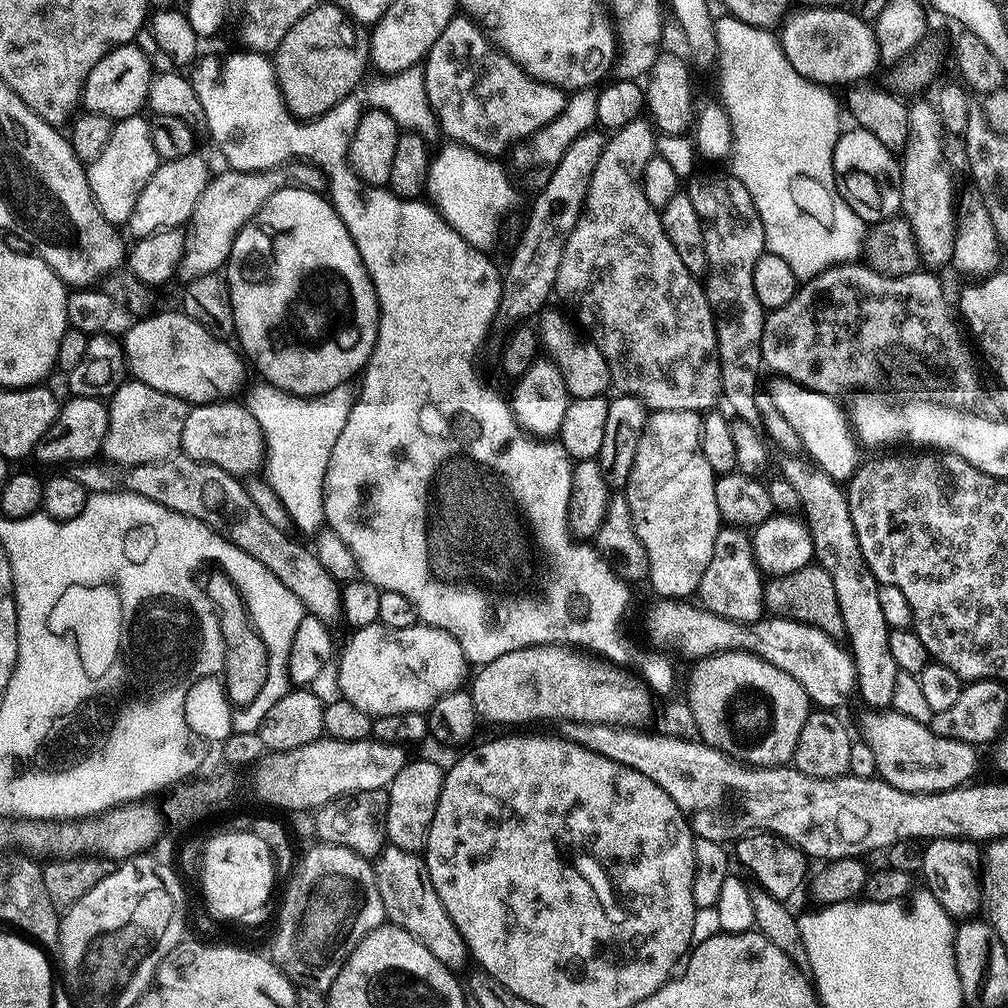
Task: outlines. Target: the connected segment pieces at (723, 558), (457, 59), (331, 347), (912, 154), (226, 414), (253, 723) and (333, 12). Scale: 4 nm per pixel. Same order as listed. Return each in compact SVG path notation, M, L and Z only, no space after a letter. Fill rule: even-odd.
M735 526L721 527L718 538L714 538L714 554L710 554L710 566L706 566L702 574L698 589L699 603L716 616L749 624L765 615L764 585L761 570L752 554L749 533Z
M464 14L453 16L446 30L438 34L438 42L434 42L423 61L422 71L426 94L439 131L445 132L449 141L464 144L483 156L499 157L499 152L510 147L515 140L522 136L528 138L539 132L560 117L566 103L565 93L561 89L526 74L493 45L473 19Z
M285 186L277 190L258 210L258 214L254 214L254 218L250 218L250 222L246 222L246 226L242 226L238 238L234 238L234 246L230 250L226 265L226 279L230 290L230 306L234 314L234 326L236 327L234 336L235 339L240 339L239 351L243 353L251 367L253 364L264 375L261 377L267 383L272 384L275 388L281 388L284 392L289 392L291 396L307 398L321 396L334 390L334 386L349 383L355 372L356 375L363 373L364 365L372 357L372 351L376 345L380 304L376 300L376 291L368 276L366 266L358 254L358 246L354 246L354 238L350 238L350 230L346 230L342 218L336 212L336 207L332 205L331 199L327 195L303 186Z
M924 98L908 104L908 144L902 149L900 166L900 212L913 232L919 263L928 270L940 270L936 268L947 269L952 263L958 222L952 210L952 180L942 149L940 116L933 103L920 99Z
M217 402L189 407L186 422L182 426L180 448L183 455L197 462L206 462L226 470L237 478L252 476L266 464L264 432L258 426L254 414L243 403Z
M270 570L264 572L262 578L244 578L244 588L248 588L248 602L254 602L254 610L257 611L262 622L262 631L266 637L268 645L272 648L272 672L268 676L271 682L269 688L264 688L260 692L259 699L250 702L247 707L241 707L238 712L238 728L241 732L254 732L259 729L262 718L278 698L282 698L290 690L290 681L288 677L288 659L290 658L291 643L294 640L294 634L297 633L298 622L302 621L306 615L302 602Z
M321 2L314 10L310 10L290 30L274 53L274 69L280 94L289 112L293 116L307 122L324 116L333 106L348 99L357 91L364 71L370 68L370 44L360 37L361 29L350 19L347 12L337 8L335 3Z

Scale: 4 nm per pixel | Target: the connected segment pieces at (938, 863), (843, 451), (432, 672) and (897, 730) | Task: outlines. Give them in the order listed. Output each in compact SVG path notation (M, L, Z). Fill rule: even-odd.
M942 838L927 841L924 850L924 870L927 891L938 898L938 902L957 921L964 922L977 915L985 903L984 884L982 883L982 848L974 840L955 840Z
M772 378L768 384L767 399L774 402L778 414L790 422L790 430L798 434L800 448L808 451L811 463L825 472L831 480L847 482L862 463L861 449L854 437L853 429L849 421L840 413L840 408L835 404L836 400L821 392L812 392L793 380ZM857 448L857 449L856 449Z
M417 622L409 628L387 628L382 623L374 623L365 628L357 628L351 633L352 641L340 658L340 669L336 680L340 683L339 695L353 700L358 710L366 710L370 717L406 714L407 712L427 713L443 696L457 691L470 672L468 660L462 646L446 630L431 628L429 624Z
M868 710L860 720L859 735L874 750L877 777L907 792L945 792L967 785L976 770L977 749L934 734L931 727L895 710ZM972 776L972 777L971 777Z

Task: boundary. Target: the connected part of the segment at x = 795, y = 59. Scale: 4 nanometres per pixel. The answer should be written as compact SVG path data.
M809 6L805 12L794 12L779 29L778 39L784 47L786 58L790 58L790 66L794 66L798 74L815 84L852 86L857 82L867 81L864 79L875 70L876 64L881 63L880 47L873 25L843 6Z

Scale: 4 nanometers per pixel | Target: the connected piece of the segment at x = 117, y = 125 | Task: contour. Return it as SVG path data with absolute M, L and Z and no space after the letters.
M139 115L115 121L106 150L102 150L102 154L98 154L86 168L92 201L104 217L117 226L127 225L130 214L134 214L134 202L138 202L138 194L142 194L142 186L150 182L154 170L158 170L162 162L158 150L154 150L154 141L150 139L150 123L144 119Z

